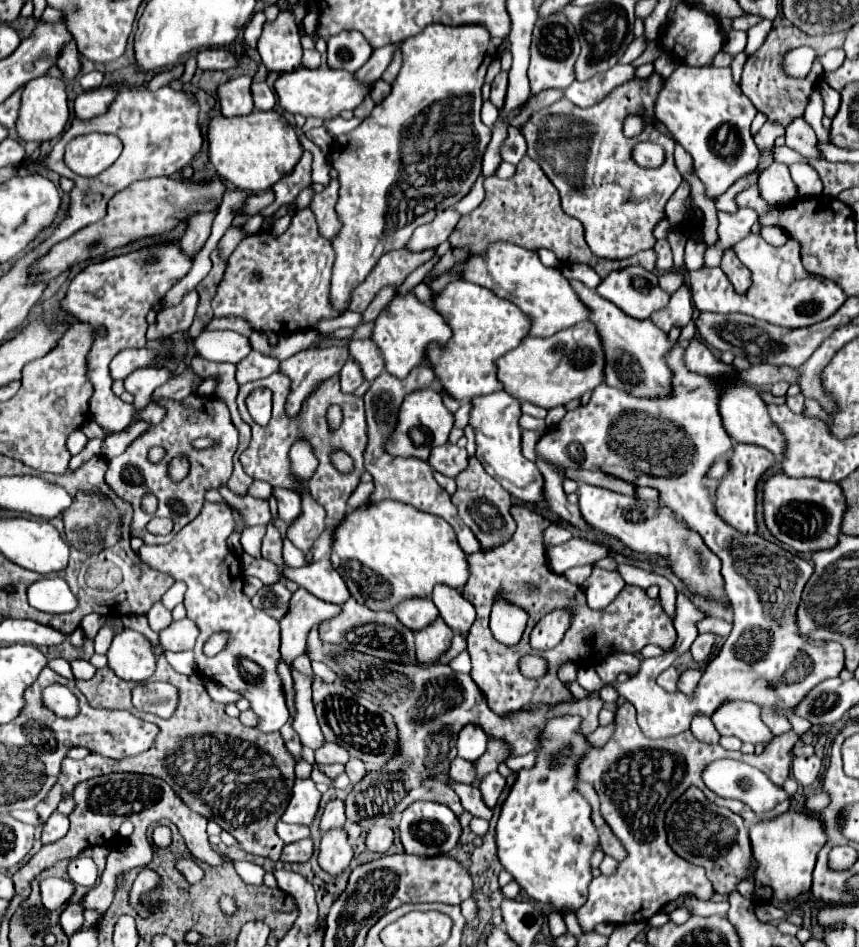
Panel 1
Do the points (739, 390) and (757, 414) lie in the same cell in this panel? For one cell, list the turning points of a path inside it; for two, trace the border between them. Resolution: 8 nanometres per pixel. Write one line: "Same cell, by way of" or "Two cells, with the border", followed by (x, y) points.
Same cell, by way of (752, 402)

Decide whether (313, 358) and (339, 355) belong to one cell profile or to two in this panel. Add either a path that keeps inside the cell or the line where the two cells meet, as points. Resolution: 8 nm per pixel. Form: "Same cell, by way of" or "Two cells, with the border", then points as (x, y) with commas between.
Same cell, by way of (337, 354)

